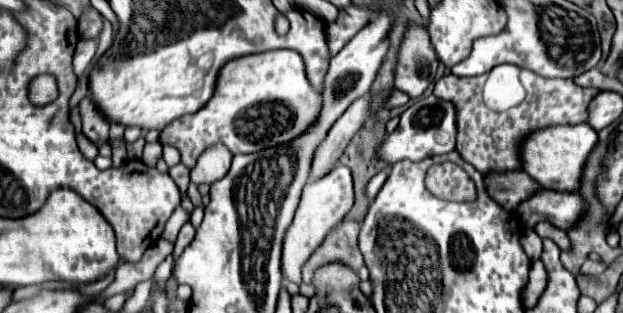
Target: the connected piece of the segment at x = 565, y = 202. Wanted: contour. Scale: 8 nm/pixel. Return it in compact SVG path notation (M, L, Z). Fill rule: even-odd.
M539 189L519 205L517 213L523 223L527 223L527 227L535 227L535 223L539 221L549 221L559 229L569 229L583 209L585 203L577 193Z

